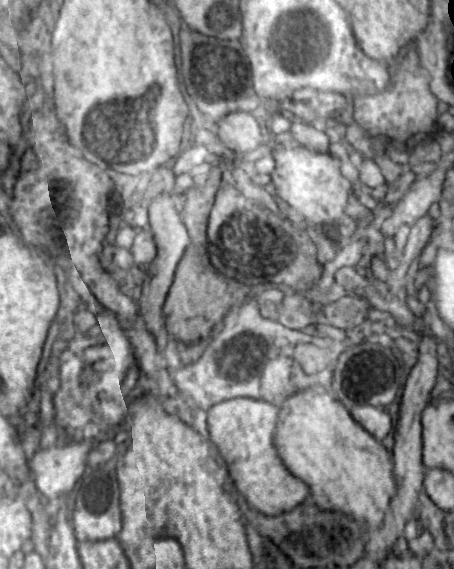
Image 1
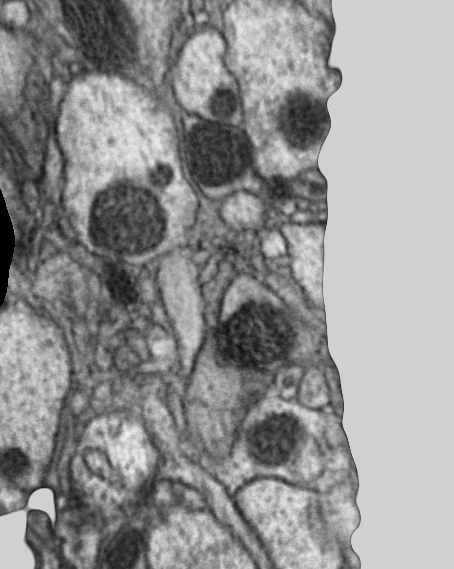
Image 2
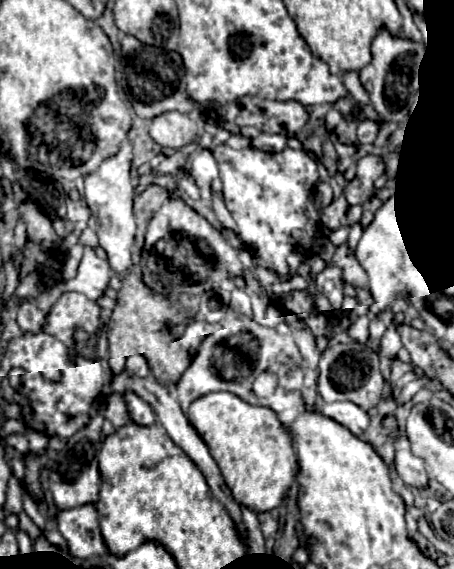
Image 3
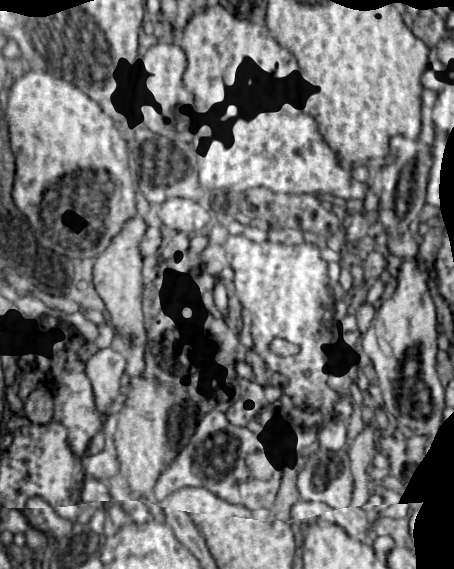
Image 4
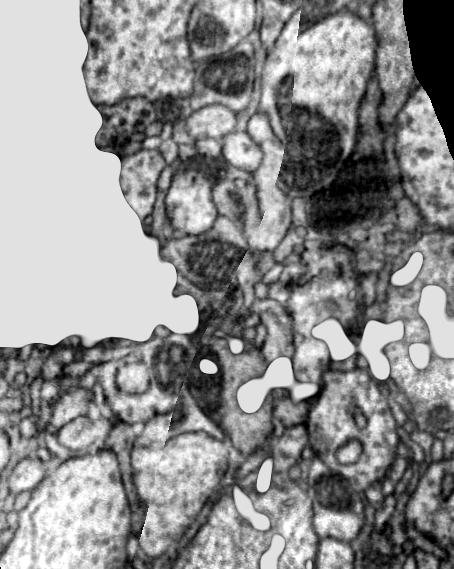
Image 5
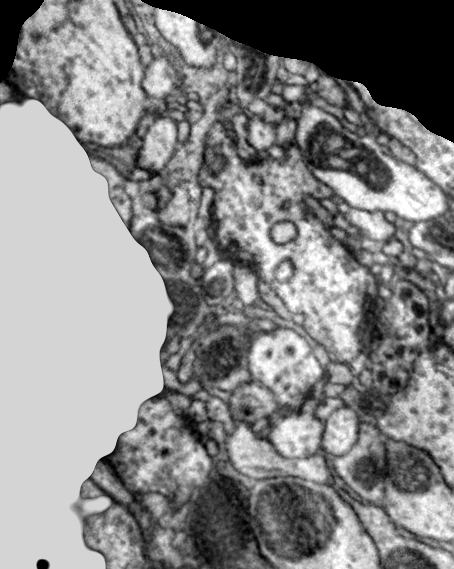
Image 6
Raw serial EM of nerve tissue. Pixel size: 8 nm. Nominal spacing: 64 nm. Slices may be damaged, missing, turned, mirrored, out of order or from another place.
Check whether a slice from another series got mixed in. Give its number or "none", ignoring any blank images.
none

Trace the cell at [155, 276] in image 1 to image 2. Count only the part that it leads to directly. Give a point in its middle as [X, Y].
[178, 276]

